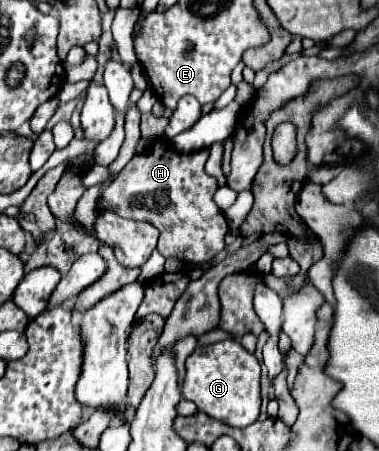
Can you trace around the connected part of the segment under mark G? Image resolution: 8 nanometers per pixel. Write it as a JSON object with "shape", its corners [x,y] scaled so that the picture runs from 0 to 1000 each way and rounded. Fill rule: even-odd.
{"shape":[[[594,752],[562,765],[520,769],[493,792],[488,818],[493,827],[478,871],[493,889],[509,889],[525,911],[631,951],[678,933],[689,902],[689,880],[683,880],[689,814],[673,787],[646,778],[636,761],[615,752]]]}

